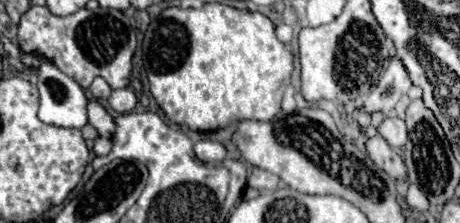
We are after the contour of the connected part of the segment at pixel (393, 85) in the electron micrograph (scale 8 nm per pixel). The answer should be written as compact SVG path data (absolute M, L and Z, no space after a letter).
M394 55L388 61L388 67L384 69L384 73L380 75L376 89L372 89L372 93L368 95L368 101L364 101L362 111L366 111L368 115L372 115L374 111L388 115L398 103L398 99L408 93L410 87L412 87L412 79L408 77L408 71L404 69L404 63L400 61L400 57Z

